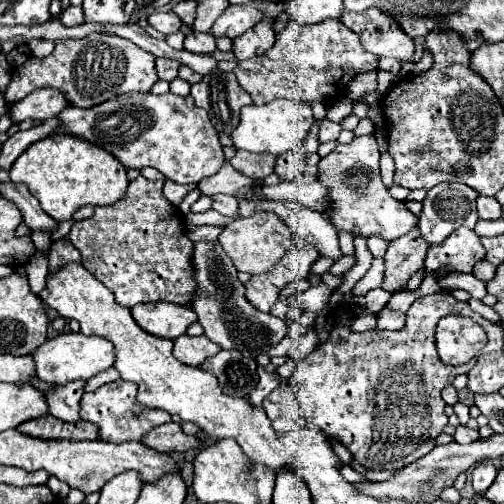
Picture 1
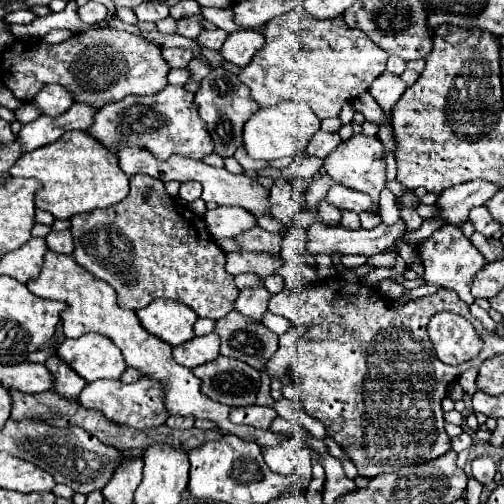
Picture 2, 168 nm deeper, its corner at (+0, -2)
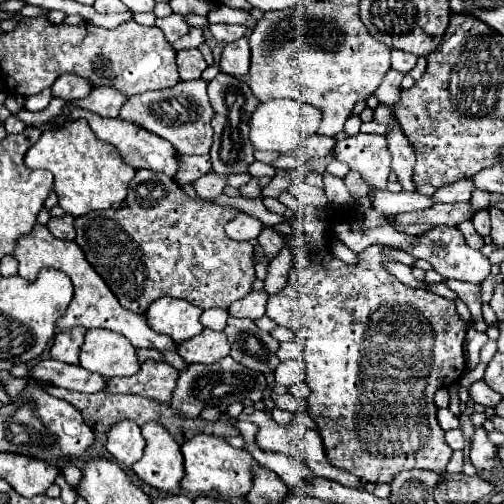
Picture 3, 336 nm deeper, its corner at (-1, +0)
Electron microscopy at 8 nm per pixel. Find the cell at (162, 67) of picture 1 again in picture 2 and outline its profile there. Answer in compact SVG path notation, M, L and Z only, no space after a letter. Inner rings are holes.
M162 49L162 57L170 69L184 69L192 61L192 53L186 49Z

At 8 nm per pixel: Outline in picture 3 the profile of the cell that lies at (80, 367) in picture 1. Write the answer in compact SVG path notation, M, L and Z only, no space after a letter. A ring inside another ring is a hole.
M89 329L81 347L81 367L103 377L135 375L139 371L137 349L123 335Z

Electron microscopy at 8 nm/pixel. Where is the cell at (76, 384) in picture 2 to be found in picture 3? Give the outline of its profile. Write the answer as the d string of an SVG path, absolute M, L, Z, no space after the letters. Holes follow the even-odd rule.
M83 327L59 331L55 335L55 343L51 347L51 357L59 359L63 363L79 365L79 349L81 349L81 341L83 341L85 333L87 333L87 329L83 329Z

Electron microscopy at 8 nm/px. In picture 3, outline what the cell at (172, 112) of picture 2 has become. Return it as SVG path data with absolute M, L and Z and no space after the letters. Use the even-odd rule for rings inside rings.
M203 79L179 81L175 87L165 91L149 91L133 95L121 107L121 119L143 125L147 131L171 141L171 145L183 155L207 155L213 143L213 107L207 97L207 83Z

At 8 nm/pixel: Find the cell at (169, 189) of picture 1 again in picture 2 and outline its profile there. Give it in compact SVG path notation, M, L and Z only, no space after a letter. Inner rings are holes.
M186 181L186 183L180 185L180 193L178 193L178 195L180 195L180 199L184 199L186 203L190 203L190 201L198 199L200 193L202 193L200 183L196 183L196 181Z

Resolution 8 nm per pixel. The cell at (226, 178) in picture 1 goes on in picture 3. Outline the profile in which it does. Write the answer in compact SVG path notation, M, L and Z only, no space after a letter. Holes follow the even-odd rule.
M179 155L179 171L175 175L175 179L185 185L185 183L191 183L195 181L197 177L205 175L211 171L211 161L209 161L209 155Z

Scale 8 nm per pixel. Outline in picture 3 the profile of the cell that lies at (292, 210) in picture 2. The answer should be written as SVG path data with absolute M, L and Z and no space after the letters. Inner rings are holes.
M265 227L259 235L259 245L267 257L267 261L271 261L273 257L277 257L277 253L283 249L283 235L279 231L275 231L273 227Z

